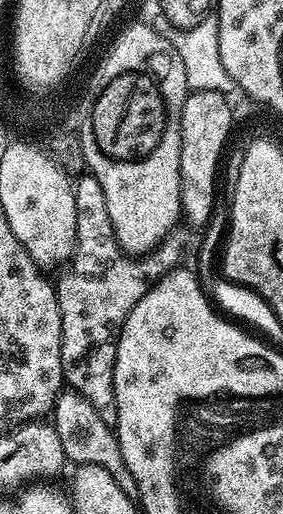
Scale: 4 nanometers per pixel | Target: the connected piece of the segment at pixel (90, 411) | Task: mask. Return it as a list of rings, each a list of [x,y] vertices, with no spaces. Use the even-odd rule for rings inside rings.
[[[74,390],[61,391],[56,406],[50,413],[50,423],[55,428],[58,438],[62,438],[65,457],[84,456],[80,457],[83,463],[102,466],[106,474],[110,474],[110,478],[118,482],[118,486],[127,496],[138,497],[138,482],[134,482],[134,474],[130,474],[126,467],[126,458],[122,458],[122,446],[118,442],[113,425],[102,422],[98,410],[94,410],[94,406],[90,406],[90,402],[82,398],[82,394]]]

